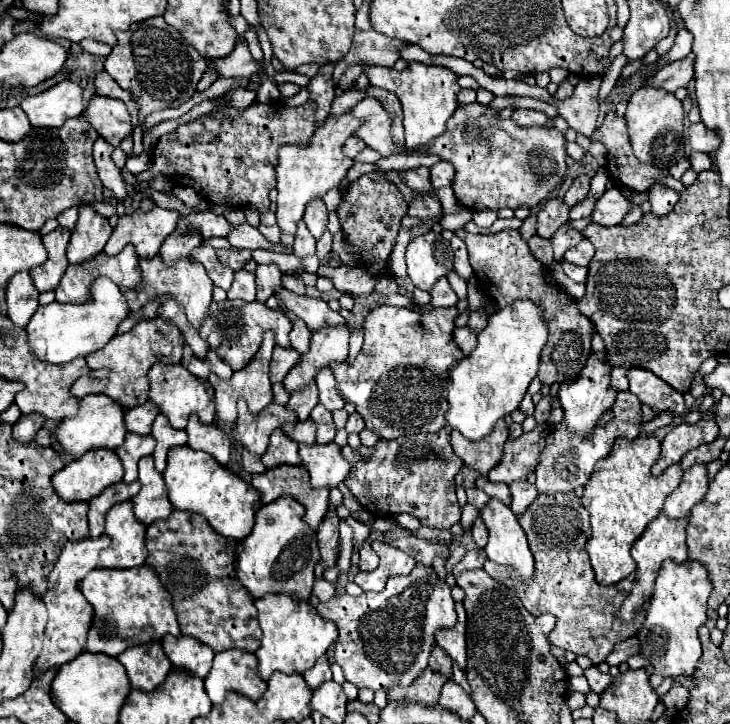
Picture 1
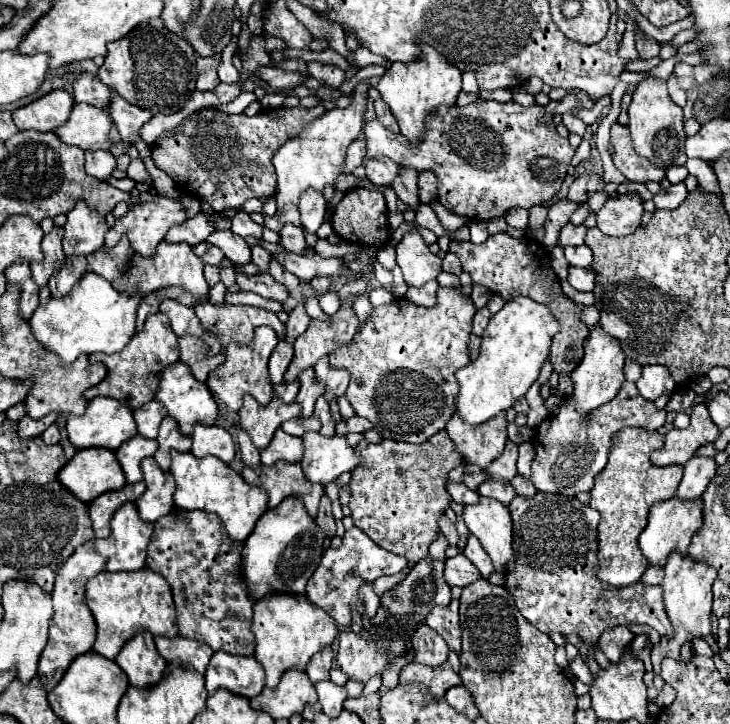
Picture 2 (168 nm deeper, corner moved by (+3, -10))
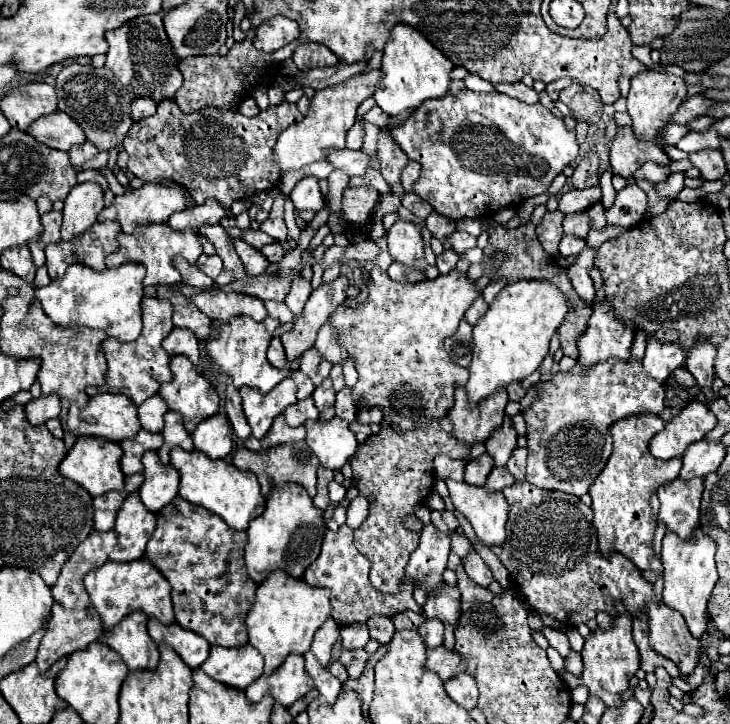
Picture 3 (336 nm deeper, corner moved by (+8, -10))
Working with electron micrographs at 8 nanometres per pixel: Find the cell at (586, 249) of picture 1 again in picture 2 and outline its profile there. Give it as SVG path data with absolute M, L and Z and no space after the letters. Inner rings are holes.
M565 246L565 258L571 266L591 266L591 250L589 246Z

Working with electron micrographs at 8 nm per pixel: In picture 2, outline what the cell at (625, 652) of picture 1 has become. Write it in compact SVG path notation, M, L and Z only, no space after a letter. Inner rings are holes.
M641 634L641 636L635 636L633 638L633 642L631 642L631 652L633 652L633 656L637 656L637 658L641 658L643 662L645 662L645 668L647 668L647 672L653 672L653 666L651 666L651 642L649 642L649 638L647 638L647 634Z

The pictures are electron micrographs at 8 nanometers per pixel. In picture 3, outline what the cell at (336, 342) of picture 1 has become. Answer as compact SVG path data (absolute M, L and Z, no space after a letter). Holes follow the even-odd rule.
M340 276L330 284L322 284L318 290L310 294L300 322L294 322L294 328L280 336L288 362L294 362L298 356L302 356L306 350L314 346L320 326L340 304L344 304L348 284L348 278Z

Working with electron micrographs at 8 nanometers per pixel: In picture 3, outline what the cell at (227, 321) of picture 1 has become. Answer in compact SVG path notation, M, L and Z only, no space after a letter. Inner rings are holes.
M220 290L200 292L198 296L192 298L192 302L200 308L200 312L218 322L228 322L234 316L250 316L256 322L262 322L268 316L262 300L238 292L230 294L224 294Z

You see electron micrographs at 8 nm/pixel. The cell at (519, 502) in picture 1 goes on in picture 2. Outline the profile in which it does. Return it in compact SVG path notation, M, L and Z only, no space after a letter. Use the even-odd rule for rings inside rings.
M517 474L515 478L513 478L513 488L517 490L517 494L519 496L527 496L527 498L531 498L531 496L535 496L535 486L533 486L533 482L529 480L529 478L525 478L525 476L521 476L521 474Z

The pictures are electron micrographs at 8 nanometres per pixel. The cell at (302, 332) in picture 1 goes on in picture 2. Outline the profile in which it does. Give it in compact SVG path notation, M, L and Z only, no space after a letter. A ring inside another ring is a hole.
M299 302L299 304L289 312L289 322L285 324L285 326L287 326L287 336L285 336L285 340L287 340L289 344L293 344L295 338L307 330L309 322L311 322L311 318L309 318L307 312L305 312L305 304Z

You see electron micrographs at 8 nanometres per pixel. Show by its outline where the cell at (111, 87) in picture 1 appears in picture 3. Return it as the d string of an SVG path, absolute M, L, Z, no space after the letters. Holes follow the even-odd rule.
M136 98L136 102L132 102L130 110L132 110L132 112L130 112L130 114L132 114L132 120L138 122L138 120L142 120L142 118L152 116L152 114L156 112L156 104L154 104L152 100L148 100L148 98Z

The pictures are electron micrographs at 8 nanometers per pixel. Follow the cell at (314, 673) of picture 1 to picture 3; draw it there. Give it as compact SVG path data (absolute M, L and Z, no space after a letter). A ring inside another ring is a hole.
M328 618L328 622L314 634L314 642L312 642L310 652L316 656L316 660L324 668L332 660L332 646L334 646L338 634L340 634L340 626L332 618Z

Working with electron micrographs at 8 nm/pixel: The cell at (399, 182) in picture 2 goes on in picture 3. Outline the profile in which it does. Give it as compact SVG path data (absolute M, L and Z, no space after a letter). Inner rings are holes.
M382 128L380 136L378 136L378 152L376 158L380 162L380 172L384 176L384 180L390 184L390 188L400 184L400 176L404 166L408 164L408 156L396 146L396 142L392 142L388 138L388 130Z

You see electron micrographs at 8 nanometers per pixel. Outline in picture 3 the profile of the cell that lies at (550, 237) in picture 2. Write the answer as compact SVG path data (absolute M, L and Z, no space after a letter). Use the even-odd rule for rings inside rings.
M588 188L588 190L570 190L566 194L560 196L558 200L558 210L562 214L574 214L574 212L582 212L588 210L592 204L600 202L600 188Z

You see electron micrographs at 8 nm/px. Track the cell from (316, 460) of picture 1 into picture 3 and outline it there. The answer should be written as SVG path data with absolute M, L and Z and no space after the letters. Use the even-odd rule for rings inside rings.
M332 418L330 422L306 422L306 444L320 460L322 468L340 470L356 452L358 440L348 430L348 422Z

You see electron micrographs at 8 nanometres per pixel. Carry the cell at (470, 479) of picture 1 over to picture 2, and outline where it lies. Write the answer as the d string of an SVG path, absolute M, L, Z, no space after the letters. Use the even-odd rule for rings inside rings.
M467 466L467 468L465 468L465 478L463 478L463 482L465 482L471 490L477 490L479 484L485 482L487 478L489 478L487 472L481 470L479 466Z

